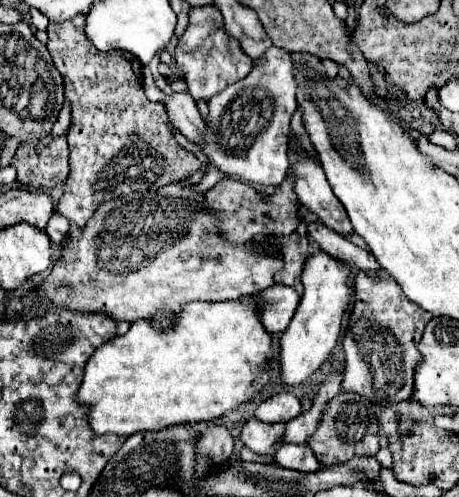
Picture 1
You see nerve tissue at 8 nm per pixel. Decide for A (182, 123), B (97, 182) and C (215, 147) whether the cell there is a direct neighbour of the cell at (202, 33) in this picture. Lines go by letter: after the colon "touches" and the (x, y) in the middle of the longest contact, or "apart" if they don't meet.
A: touches (191, 96)
B: apart
C: touches (234, 82)

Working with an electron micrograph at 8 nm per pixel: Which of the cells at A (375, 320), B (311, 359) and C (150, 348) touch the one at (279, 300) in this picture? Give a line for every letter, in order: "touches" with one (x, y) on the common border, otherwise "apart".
A: apart
B: touches (293, 315)
C: touches (258, 317)

